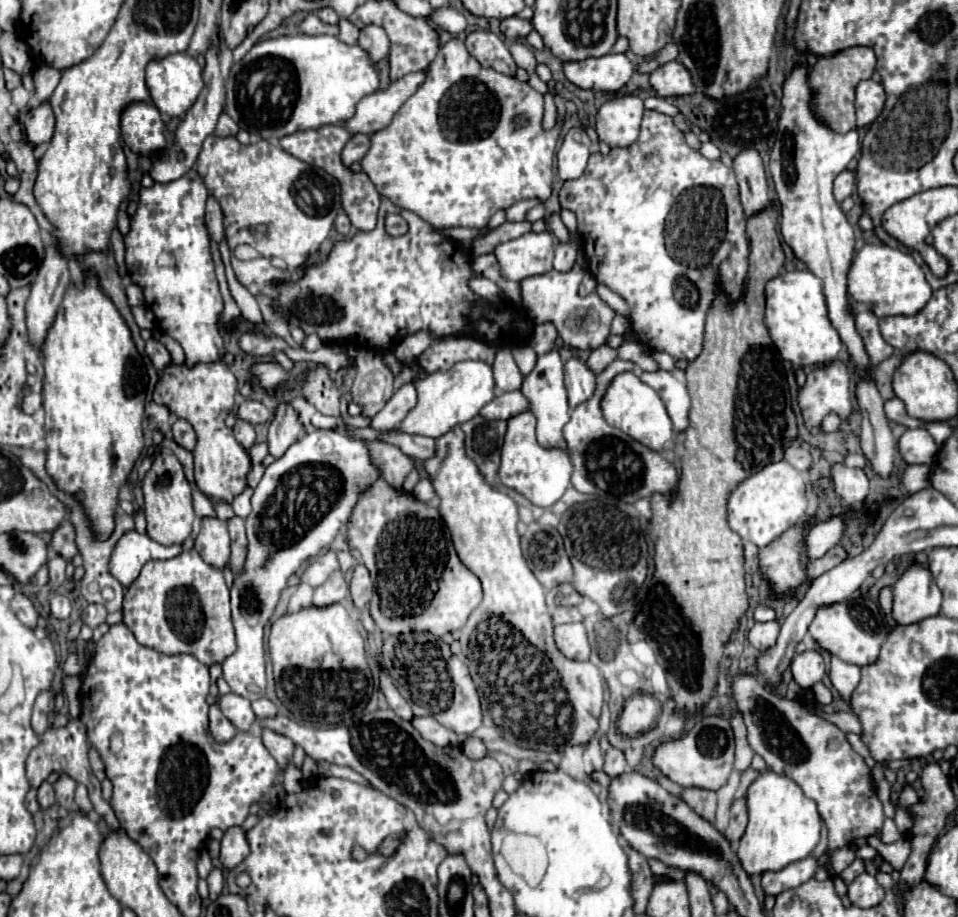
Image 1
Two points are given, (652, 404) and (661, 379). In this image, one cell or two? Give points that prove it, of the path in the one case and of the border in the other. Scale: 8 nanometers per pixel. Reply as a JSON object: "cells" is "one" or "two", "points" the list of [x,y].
{"cells":"two","points":[[638,373],[640,380],[650,386],[650,388],[653,388],[664,401],[669,417],[672,419],[675,433]]}

